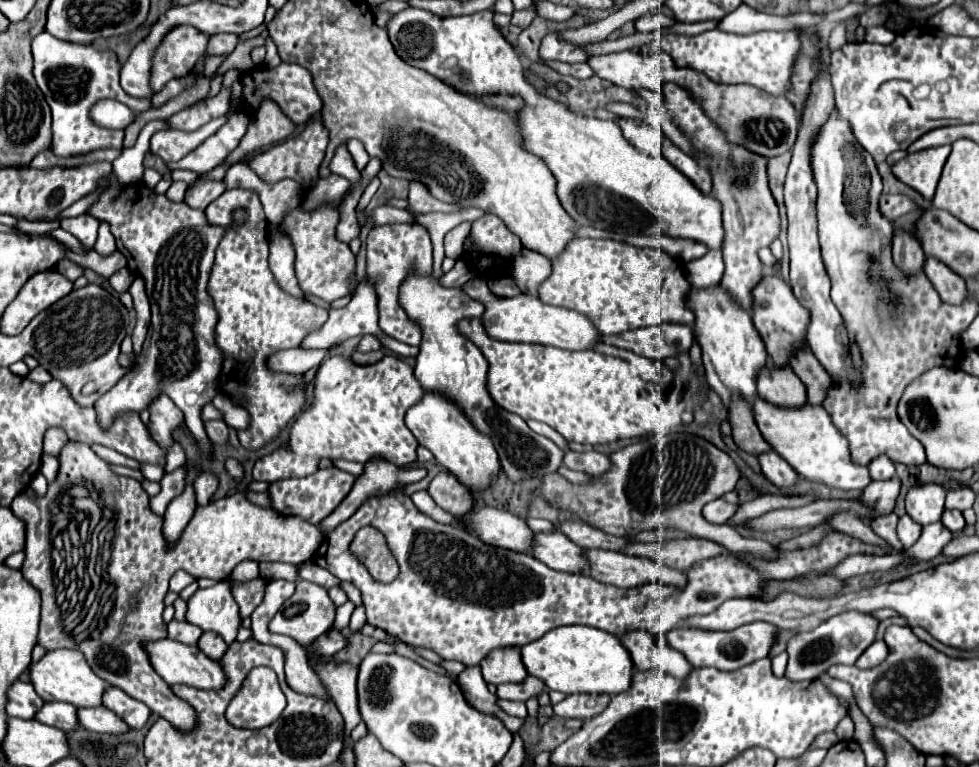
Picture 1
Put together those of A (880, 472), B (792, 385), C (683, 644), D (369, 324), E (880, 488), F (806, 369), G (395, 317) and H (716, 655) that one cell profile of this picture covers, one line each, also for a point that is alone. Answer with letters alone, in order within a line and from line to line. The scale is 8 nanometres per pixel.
A
B
C H
D
E
F
G

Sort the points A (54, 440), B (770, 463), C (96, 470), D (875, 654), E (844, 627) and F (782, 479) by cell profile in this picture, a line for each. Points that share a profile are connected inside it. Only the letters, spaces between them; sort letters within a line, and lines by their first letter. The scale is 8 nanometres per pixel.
A
B F
C
D
E

